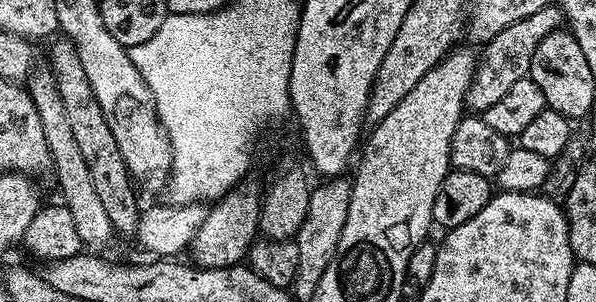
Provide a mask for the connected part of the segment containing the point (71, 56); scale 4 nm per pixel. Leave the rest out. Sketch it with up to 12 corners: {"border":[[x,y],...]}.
{"border":[[52,48],[70,131],[113,229],[131,237],[142,204],[90,90],[78,50]]}

